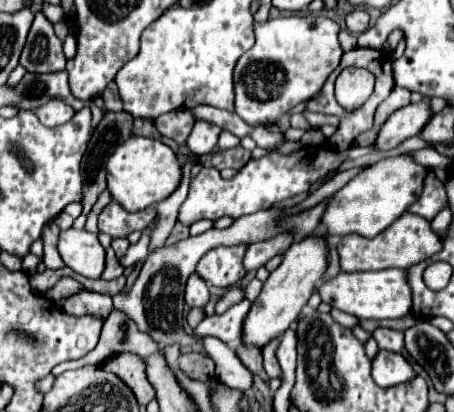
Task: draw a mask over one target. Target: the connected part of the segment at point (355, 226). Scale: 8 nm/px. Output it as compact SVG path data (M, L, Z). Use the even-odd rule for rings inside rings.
M409 154L387 158L373 164L371 168L365 168L333 198L327 200L327 206L321 216L325 232L329 236L347 236L347 234L359 234L363 238L377 236L379 232L389 228L393 220L397 220L403 212L407 212L413 200L417 200L417 196L421 194L425 174L427 172L423 170L423 166L415 164Z

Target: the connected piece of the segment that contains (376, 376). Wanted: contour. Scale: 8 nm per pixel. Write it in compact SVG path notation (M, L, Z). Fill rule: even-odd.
M379 350L379 354L373 360L373 380L383 388L407 384L415 376L417 376L415 370L401 354Z

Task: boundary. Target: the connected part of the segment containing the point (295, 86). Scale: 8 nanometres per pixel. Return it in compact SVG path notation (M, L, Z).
M277 16L253 24L255 46L241 56L235 68L235 112L247 122L281 118L293 106L315 96L331 70L339 66L339 26L323 16Z

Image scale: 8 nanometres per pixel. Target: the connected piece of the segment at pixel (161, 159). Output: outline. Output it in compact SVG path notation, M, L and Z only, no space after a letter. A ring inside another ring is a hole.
M131 136L121 144L107 164L107 188L111 196L129 212L139 212L171 196L181 182L181 164L177 154L163 142L143 136Z

